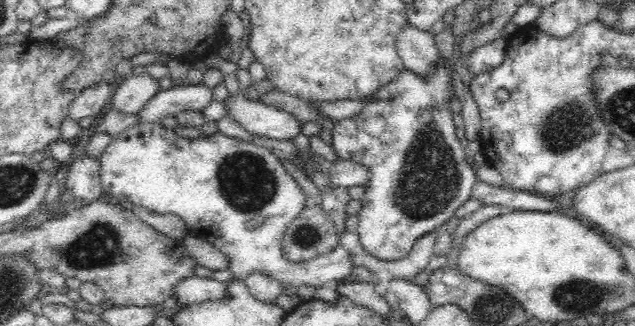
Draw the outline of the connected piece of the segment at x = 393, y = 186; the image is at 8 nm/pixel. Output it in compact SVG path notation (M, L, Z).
M439 57L435 71L427 79L404 69L394 80L372 94L358 116L337 121L329 132L329 143L340 159L370 169L371 177L365 186L362 208L357 214L360 219L357 233L362 249L378 261L393 262L408 258L418 238L447 222L454 211L470 198L477 176L474 166L468 165L464 159L465 145L460 145L456 137L450 113L452 96L448 70L444 69Z

